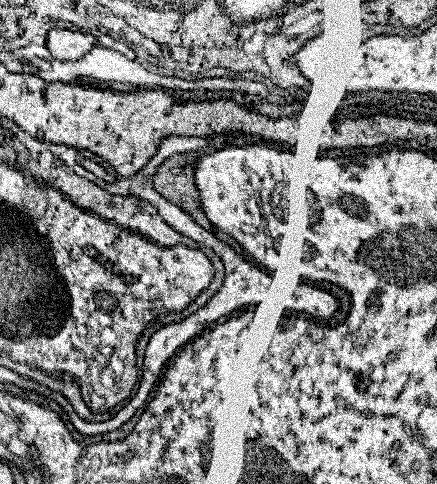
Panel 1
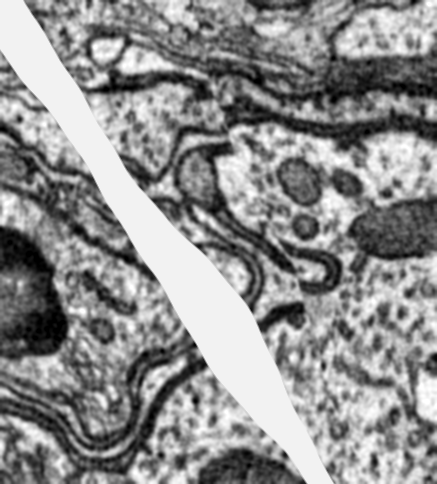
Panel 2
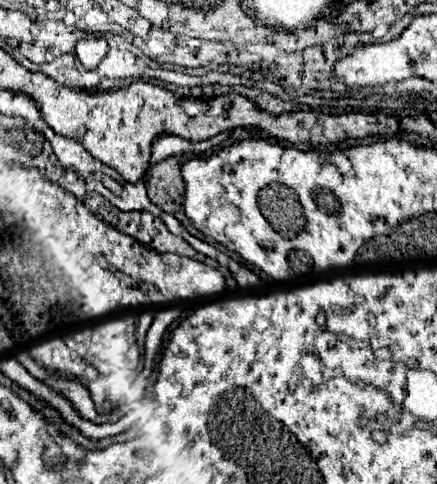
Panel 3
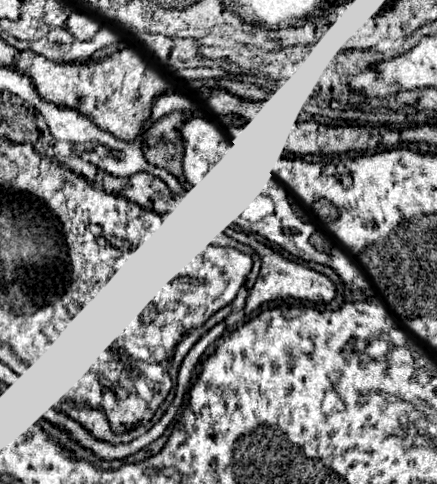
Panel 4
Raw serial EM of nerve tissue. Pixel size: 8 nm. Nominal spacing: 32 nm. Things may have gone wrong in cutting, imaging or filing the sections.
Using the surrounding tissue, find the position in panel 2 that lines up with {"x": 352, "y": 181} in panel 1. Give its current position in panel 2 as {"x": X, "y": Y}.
{"x": 351, "y": 165}

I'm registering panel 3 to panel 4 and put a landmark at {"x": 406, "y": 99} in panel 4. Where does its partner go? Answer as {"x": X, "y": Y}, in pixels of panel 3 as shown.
{"x": 401, "y": 84}

